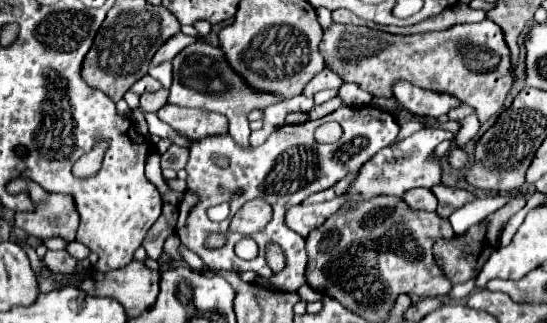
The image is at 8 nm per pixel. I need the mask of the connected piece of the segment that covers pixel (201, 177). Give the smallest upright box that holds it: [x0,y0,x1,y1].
[175,106,399,292]

